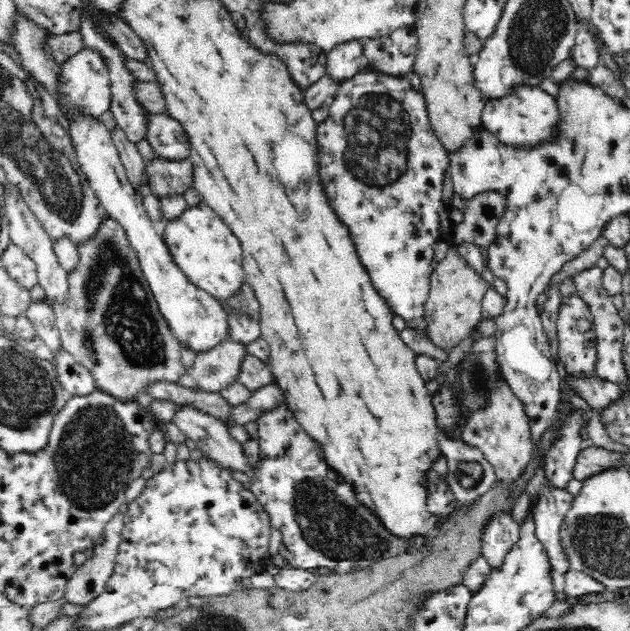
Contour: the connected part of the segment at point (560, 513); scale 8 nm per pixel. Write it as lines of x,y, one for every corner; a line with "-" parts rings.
541,465
529,485
531,491
541,496
535,507
535,534
549,554
552,569
564,575
570,569
569,554
563,546
561,529
575,496
563,489
549,489
542,471

